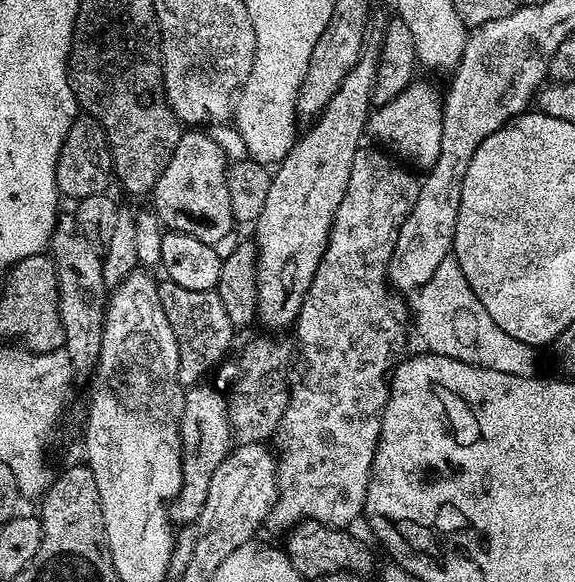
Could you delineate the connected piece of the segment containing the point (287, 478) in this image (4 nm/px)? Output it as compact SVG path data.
M362 147L355 154L355 162L351 162L347 194L339 202L325 253L297 315L295 344L299 349L301 377L292 381L289 405L275 433L275 440L285 444L285 453L276 457L277 500L269 512L268 527L288 530L303 520L314 520L345 530L365 510L369 474L381 433L381 413L389 400L387 377L406 351L407 304L391 291L387 279L389 259L395 250L397 230L403 226L407 214L411 214L419 187L418 177L409 176L408 167L373 148Z

